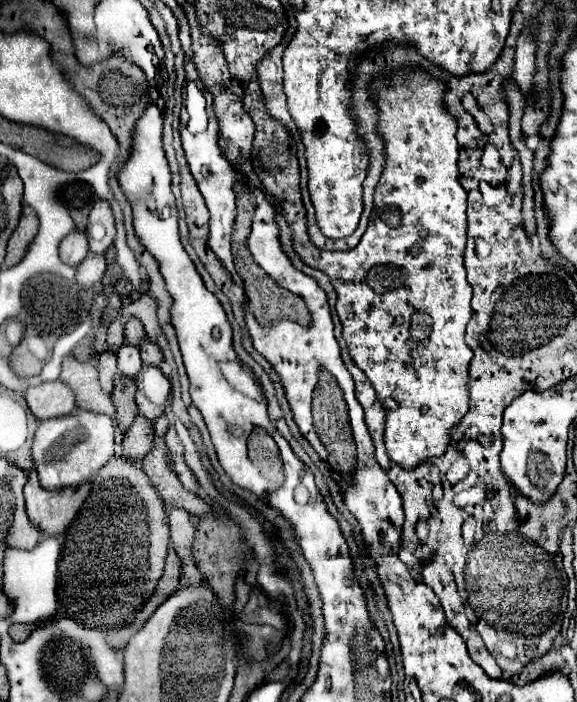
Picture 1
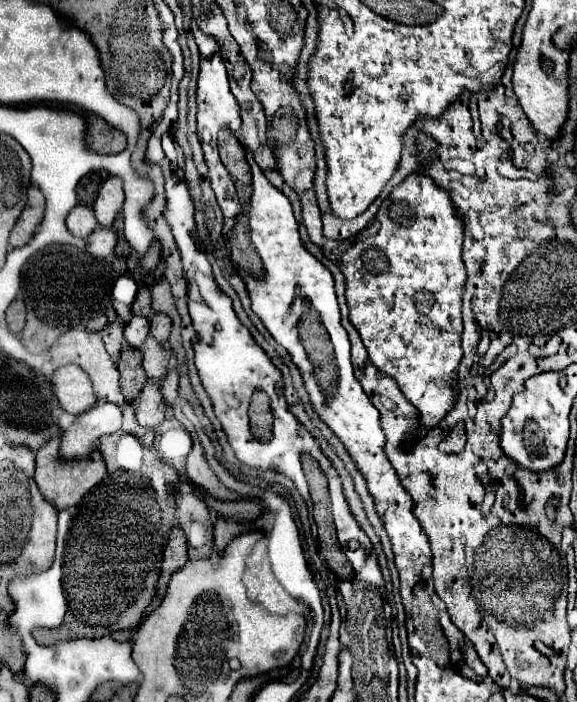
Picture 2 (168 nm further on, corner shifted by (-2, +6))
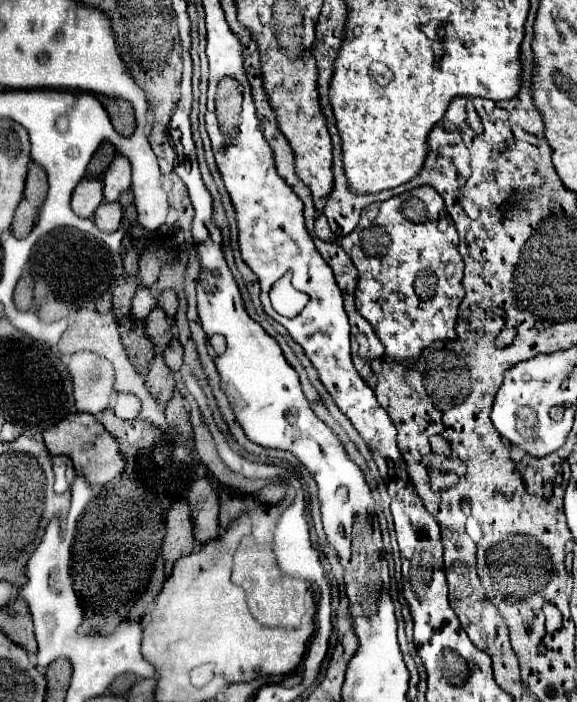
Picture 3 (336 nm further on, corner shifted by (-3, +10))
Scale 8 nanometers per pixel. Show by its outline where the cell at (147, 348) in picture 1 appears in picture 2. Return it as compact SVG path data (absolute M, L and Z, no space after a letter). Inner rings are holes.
M154 313L150 319L150 337L154 337L158 343L166 343L168 335L170 335L170 317Z

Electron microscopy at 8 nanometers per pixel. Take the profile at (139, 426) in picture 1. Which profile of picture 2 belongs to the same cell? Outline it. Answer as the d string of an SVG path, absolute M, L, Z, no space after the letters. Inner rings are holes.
M148 381L144 385L144 389L140 391L140 399L134 403L134 415L136 421L148 429L154 429L156 425L160 425L166 419L168 407L160 395L160 387L158 383Z

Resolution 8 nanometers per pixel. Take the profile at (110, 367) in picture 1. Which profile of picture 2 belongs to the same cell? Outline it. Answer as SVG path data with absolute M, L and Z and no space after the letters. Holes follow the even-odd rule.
M116 319L112 325L106 325L102 331L102 339L106 343L106 351L110 353L112 361L116 363L120 359L120 351L122 351L122 333L124 333L124 325Z

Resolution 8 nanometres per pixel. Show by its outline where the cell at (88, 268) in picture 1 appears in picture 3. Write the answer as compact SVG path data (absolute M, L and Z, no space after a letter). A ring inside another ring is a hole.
M101 203L99 207L97 207L97 211L95 211L95 225L101 229L101 231L107 231L107 233L111 233L111 231L117 231L119 229L119 223L121 223L121 215L123 215L123 211L121 211L121 205L119 203Z

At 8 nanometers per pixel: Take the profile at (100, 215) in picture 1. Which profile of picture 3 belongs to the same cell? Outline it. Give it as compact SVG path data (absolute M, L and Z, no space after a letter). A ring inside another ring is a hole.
M117 155L109 165L105 177L105 201L117 201L119 195L131 185L131 163L125 155Z

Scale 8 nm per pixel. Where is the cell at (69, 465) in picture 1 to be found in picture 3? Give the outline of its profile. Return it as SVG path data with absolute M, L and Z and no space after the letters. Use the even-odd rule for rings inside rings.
M117 393L109 405L119 419L137 419L141 411L141 401L133 393Z

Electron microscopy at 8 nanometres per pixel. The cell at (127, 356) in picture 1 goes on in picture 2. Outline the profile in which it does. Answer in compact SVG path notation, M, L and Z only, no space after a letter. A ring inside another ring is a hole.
M134 315L130 319L130 323L126 325L126 329L124 329L124 337L126 337L130 347L140 349L142 343L146 341L146 337L148 337L148 319Z

